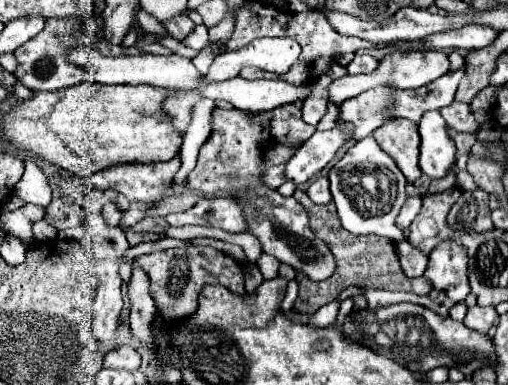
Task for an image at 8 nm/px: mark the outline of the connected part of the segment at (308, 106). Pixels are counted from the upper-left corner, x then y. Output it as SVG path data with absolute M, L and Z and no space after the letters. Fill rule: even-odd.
M328 76L318 78L318 82L314 82L312 88L312 96L302 104L302 120L306 124L316 126L320 122L320 118L326 114L328 110L328 100L326 100L326 92L328 92L328 84L332 80Z

